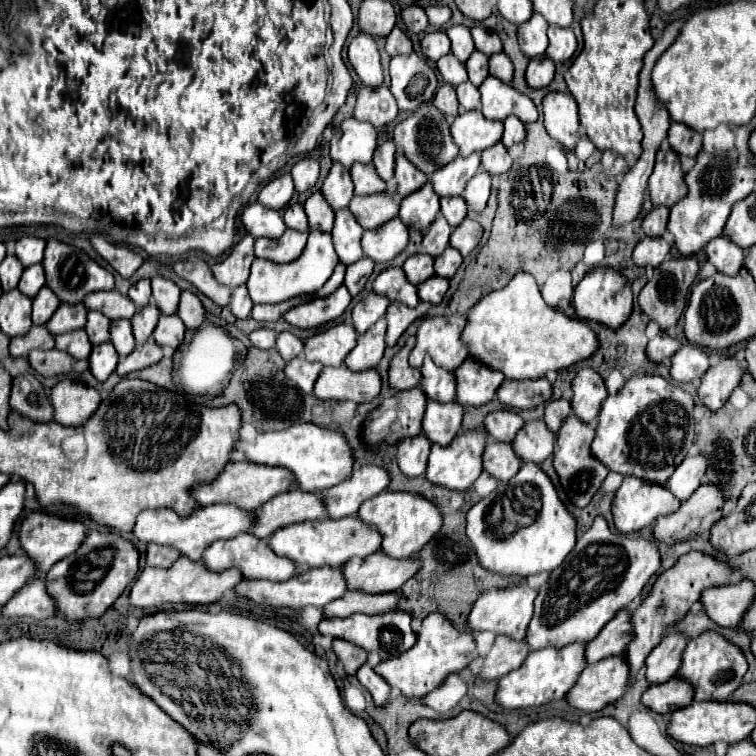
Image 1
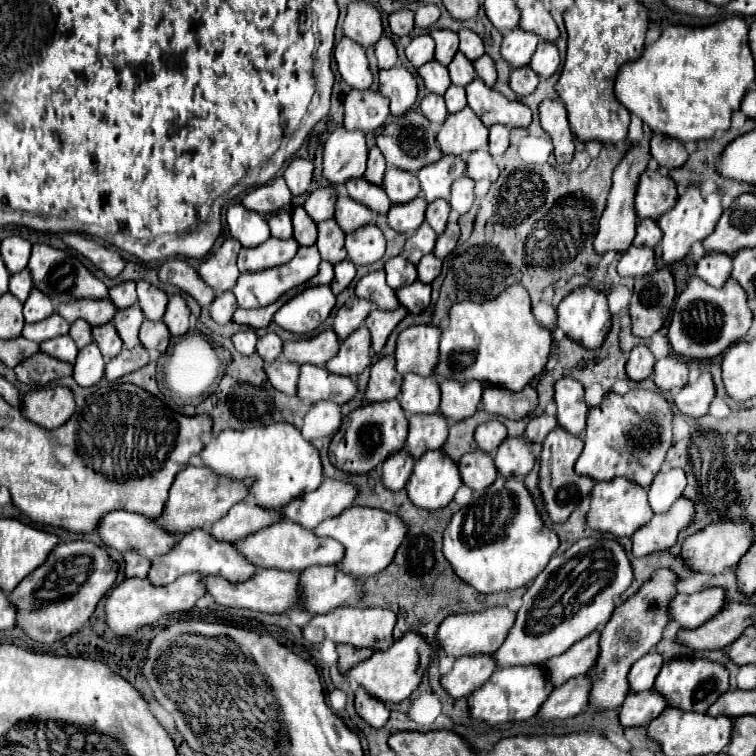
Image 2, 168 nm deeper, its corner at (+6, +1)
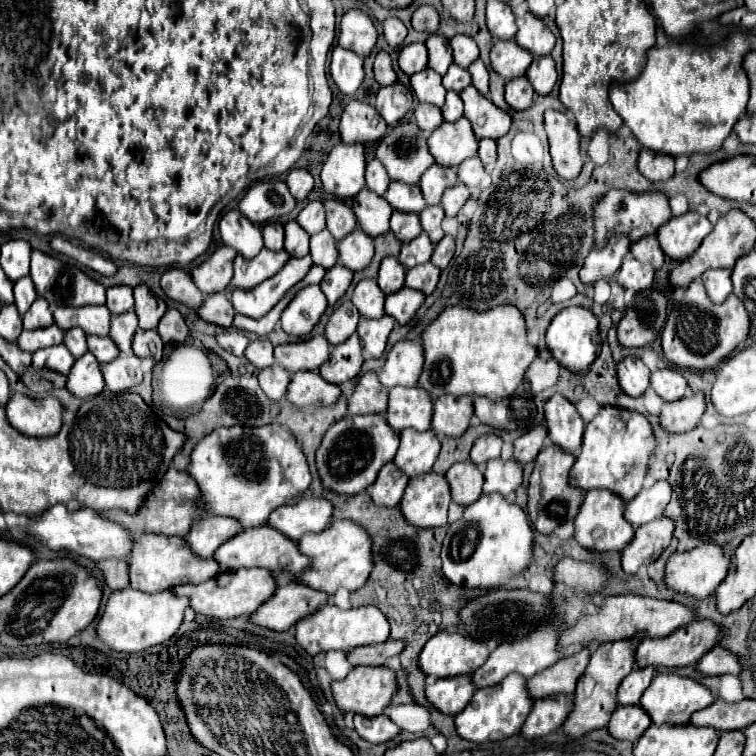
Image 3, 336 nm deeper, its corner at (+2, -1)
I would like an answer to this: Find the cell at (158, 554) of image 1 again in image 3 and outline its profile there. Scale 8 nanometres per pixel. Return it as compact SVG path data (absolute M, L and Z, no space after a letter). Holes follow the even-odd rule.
M106 559L98 563L98 569L102 571L106 583L112 589L122 589L130 585L130 565L122 559Z

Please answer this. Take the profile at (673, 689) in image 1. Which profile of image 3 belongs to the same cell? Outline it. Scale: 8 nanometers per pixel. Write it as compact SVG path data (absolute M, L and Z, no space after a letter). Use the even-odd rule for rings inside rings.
M620 705L608 723L608 731L616 739L626 739L634 743L650 727L650 723L650 715L640 705Z

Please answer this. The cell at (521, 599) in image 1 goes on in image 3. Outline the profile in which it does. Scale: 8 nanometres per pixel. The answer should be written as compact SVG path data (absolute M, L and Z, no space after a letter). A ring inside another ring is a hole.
M440 631L428 639L420 653L420 669L434 677L474 673L486 663L490 649L486 641L462 635L462 631Z

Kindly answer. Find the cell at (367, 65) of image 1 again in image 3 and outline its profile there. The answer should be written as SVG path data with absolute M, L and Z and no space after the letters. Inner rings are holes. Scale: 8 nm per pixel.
M340 45L334 47L332 51L332 61L330 61L330 75L338 89L346 95L354 95L358 87L364 81L364 59L356 55L350 49L344 49Z

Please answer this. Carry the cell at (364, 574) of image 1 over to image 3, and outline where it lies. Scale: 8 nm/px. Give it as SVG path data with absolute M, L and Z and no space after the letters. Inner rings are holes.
M292 579L290 583L276 589L276 593L250 615L250 621L274 631L288 631L300 619L312 615L330 599L324 591L312 591L312 587L304 587Z

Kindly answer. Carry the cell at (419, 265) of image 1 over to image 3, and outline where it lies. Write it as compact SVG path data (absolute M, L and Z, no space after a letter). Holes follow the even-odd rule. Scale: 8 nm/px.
M386 257L380 265L380 273L378 273L378 285L380 289L390 295L398 289L404 287L404 279L406 279L406 269L398 263L396 257Z

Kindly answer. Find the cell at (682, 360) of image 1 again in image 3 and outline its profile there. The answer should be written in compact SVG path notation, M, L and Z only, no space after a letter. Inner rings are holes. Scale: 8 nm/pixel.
M658 369L652 373L652 389L664 399L664 401L676 401L684 397L688 389L686 377L678 369Z

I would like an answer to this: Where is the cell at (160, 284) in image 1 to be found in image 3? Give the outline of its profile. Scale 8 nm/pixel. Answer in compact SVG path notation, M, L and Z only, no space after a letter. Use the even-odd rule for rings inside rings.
M138 285L134 287L134 311L138 315L140 327L142 329L156 329L158 321L162 319L162 315L166 313L166 303L164 299L156 297L146 285Z

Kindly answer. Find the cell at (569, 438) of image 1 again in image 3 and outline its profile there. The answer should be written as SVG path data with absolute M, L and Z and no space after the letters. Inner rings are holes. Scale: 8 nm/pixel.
M554 443L546 445L538 457L536 457L536 467L530 475L530 487L528 487L528 515L530 515L530 523L538 533L550 535L554 533L554 529L568 521L574 519L578 515L580 505L584 503L584 495L586 491L580 491L576 487L572 487L568 483L568 473L572 469L572 463L576 461L576 457L572 453L562 451L560 447L556 447Z

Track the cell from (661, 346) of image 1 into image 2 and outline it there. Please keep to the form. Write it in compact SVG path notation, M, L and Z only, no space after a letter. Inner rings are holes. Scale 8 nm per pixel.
M638 345L630 351L630 357L626 361L626 375L632 381L642 381L652 375L654 369L654 357L646 345Z

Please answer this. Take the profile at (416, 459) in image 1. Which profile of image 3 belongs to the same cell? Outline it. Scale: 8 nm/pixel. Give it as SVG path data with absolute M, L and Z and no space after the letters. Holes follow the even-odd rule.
M390 461L380 469L378 479L370 487L370 495L372 495L374 503L394 507L394 505L400 503L408 481L410 481L410 477L404 471L400 471L396 467L396 463Z

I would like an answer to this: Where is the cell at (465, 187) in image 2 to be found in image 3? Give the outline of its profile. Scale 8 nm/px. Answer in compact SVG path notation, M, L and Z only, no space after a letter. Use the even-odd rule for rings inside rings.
M458 183L456 187L448 187L448 191L444 191L444 199L442 199L442 207L446 211L448 217L458 215L458 211L464 207L464 203L470 197L470 189L464 183Z

